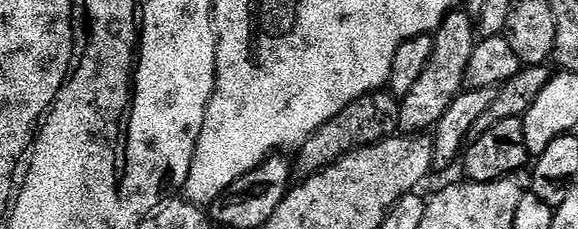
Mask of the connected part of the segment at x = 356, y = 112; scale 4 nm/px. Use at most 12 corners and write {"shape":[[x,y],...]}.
{"shape":[[390,92],[354,100],[299,147],[301,179],[400,130]]}

